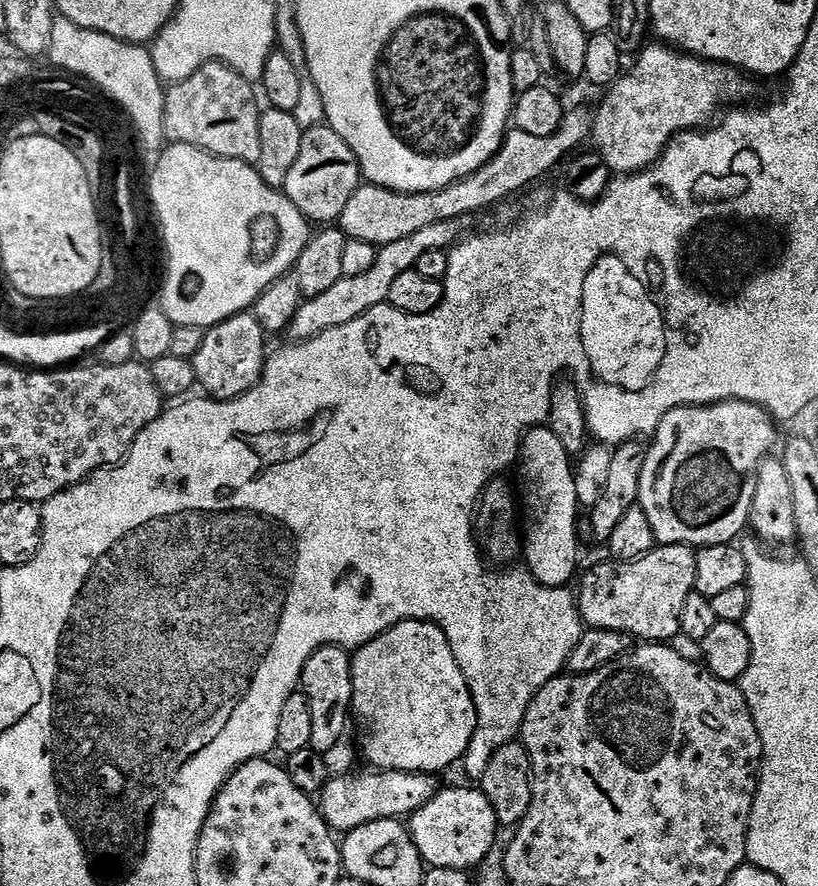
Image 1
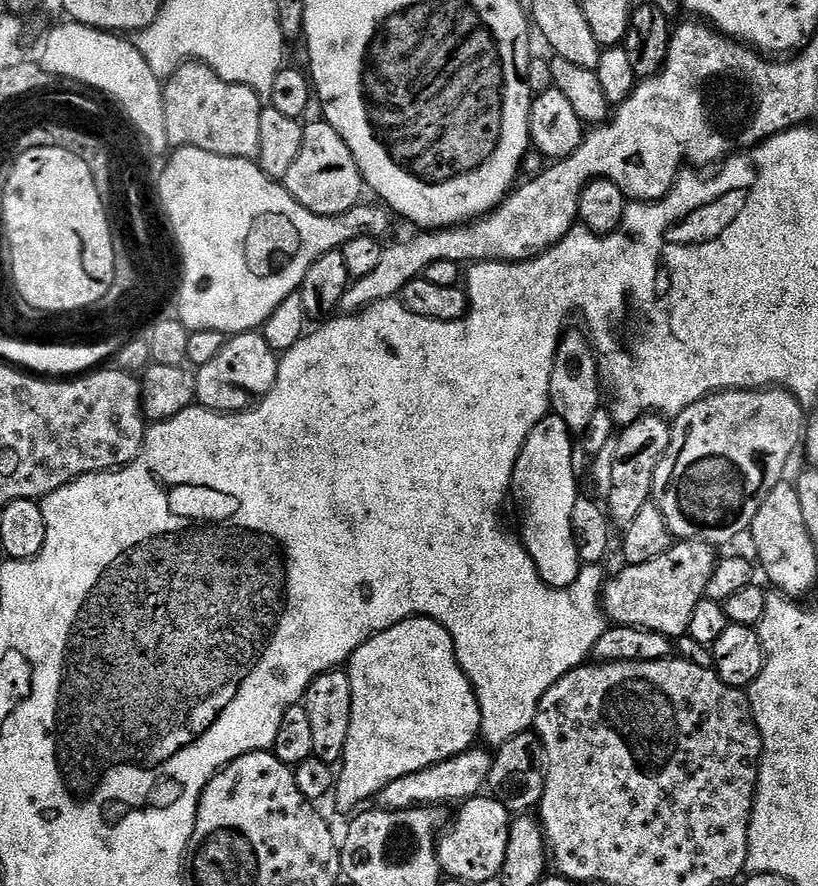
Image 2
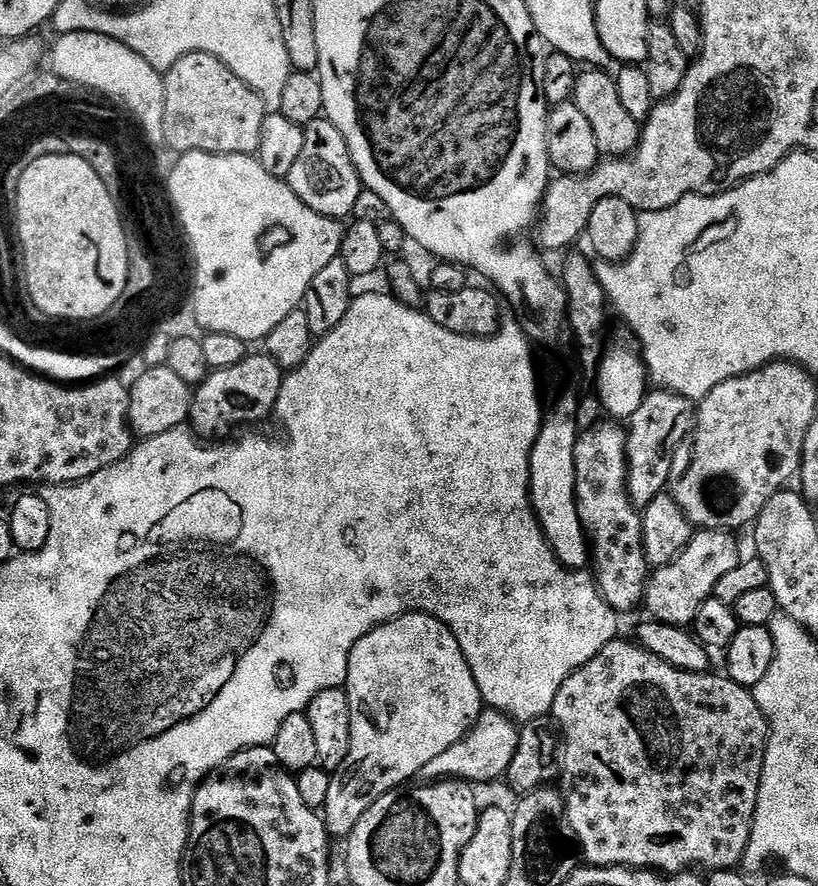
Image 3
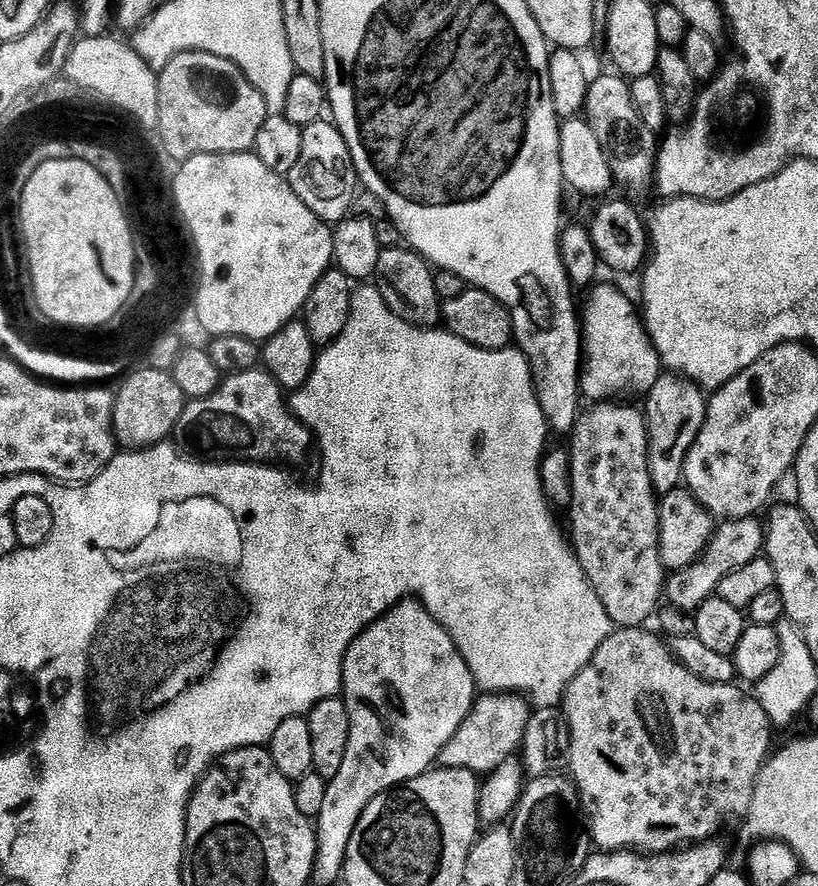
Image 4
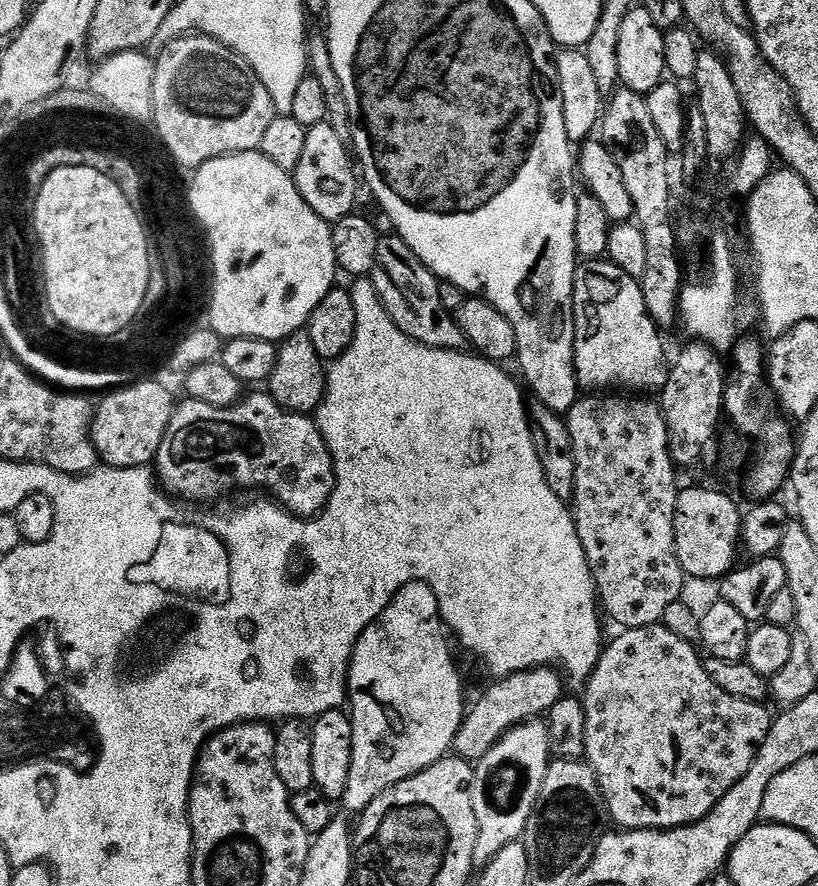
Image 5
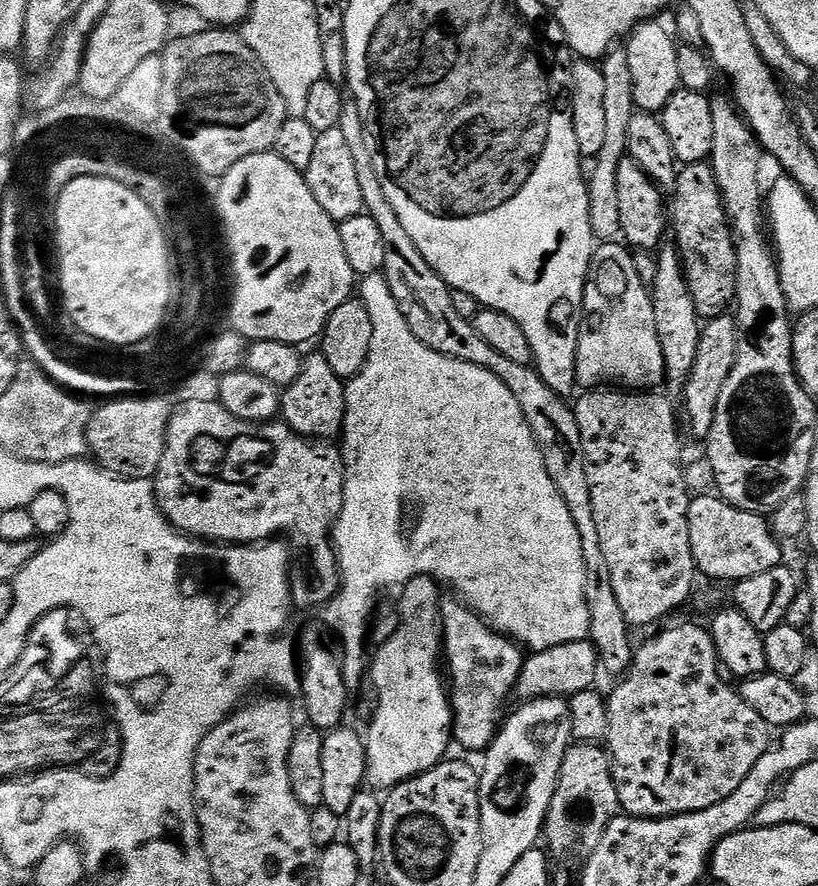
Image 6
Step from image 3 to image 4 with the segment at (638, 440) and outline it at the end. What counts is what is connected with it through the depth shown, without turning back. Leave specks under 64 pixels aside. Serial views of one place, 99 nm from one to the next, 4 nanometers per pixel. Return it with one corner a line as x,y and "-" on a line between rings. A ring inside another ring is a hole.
661,374
658,382
646,393
645,404
642,404
644,419
648,422
648,464
652,469
652,484
657,493
673,492
681,487
684,479
684,463
688,458
688,451
694,446
698,434
704,425
708,402
706,393
696,381
679,374

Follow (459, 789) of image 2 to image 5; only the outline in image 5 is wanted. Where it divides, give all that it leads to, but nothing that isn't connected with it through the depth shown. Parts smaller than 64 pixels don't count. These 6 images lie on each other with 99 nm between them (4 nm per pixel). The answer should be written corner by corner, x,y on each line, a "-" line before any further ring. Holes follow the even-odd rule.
555,667
531,668
513,676
492,682
492,685
476,700
476,705
467,709
462,726
456,735
455,755
461,760
479,762
506,733
519,724
539,721
547,717
559,700
566,695
566,680

